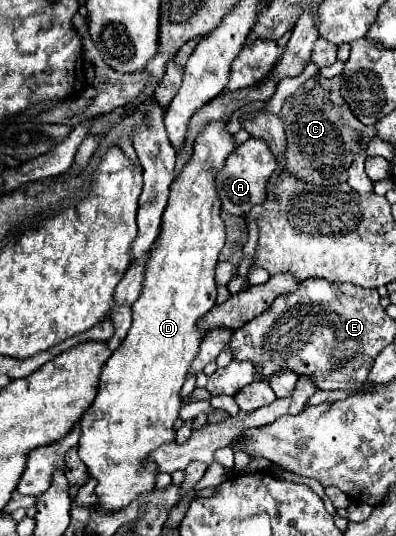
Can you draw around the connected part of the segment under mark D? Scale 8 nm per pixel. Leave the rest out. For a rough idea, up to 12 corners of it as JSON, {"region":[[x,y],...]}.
{"region":[[210,123],[170,187],[132,327],[80,419],[96,511],[156,489],[216,305]]}

